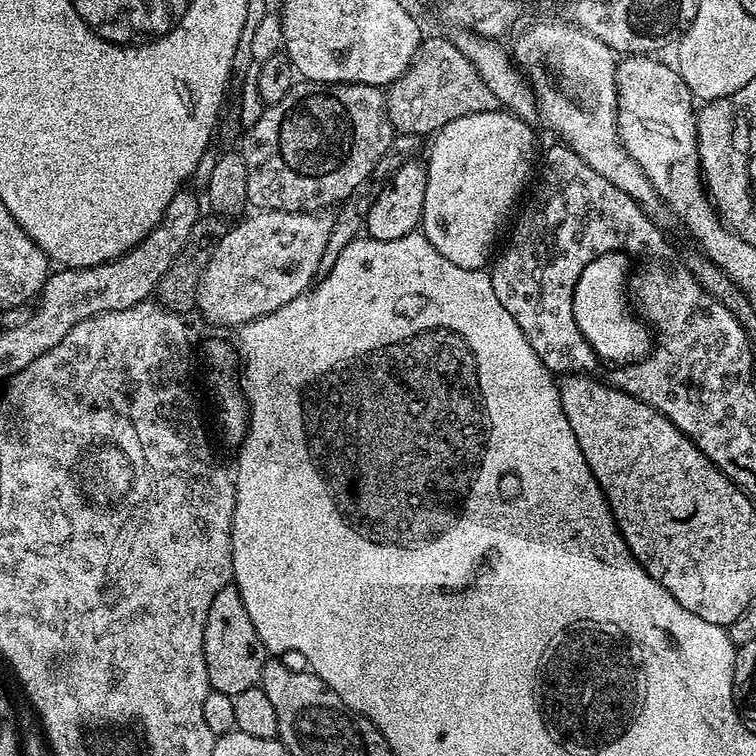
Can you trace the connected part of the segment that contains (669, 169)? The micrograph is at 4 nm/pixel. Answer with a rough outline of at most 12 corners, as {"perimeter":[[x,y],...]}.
{"perimeter":[[648,54],[616,65],[624,149],[701,253],[726,232],[700,170],[697,109]]}

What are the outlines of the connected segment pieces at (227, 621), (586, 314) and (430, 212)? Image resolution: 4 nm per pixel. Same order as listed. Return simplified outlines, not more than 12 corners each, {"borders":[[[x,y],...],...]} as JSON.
{"borders":[[[235,586],[210,602],[211,691],[259,685],[270,653]],[[618,252],[590,263],[573,297],[575,321],[602,359],[632,360],[648,336],[628,320]],[[507,110],[431,137],[420,230],[483,269],[538,150]]]}

